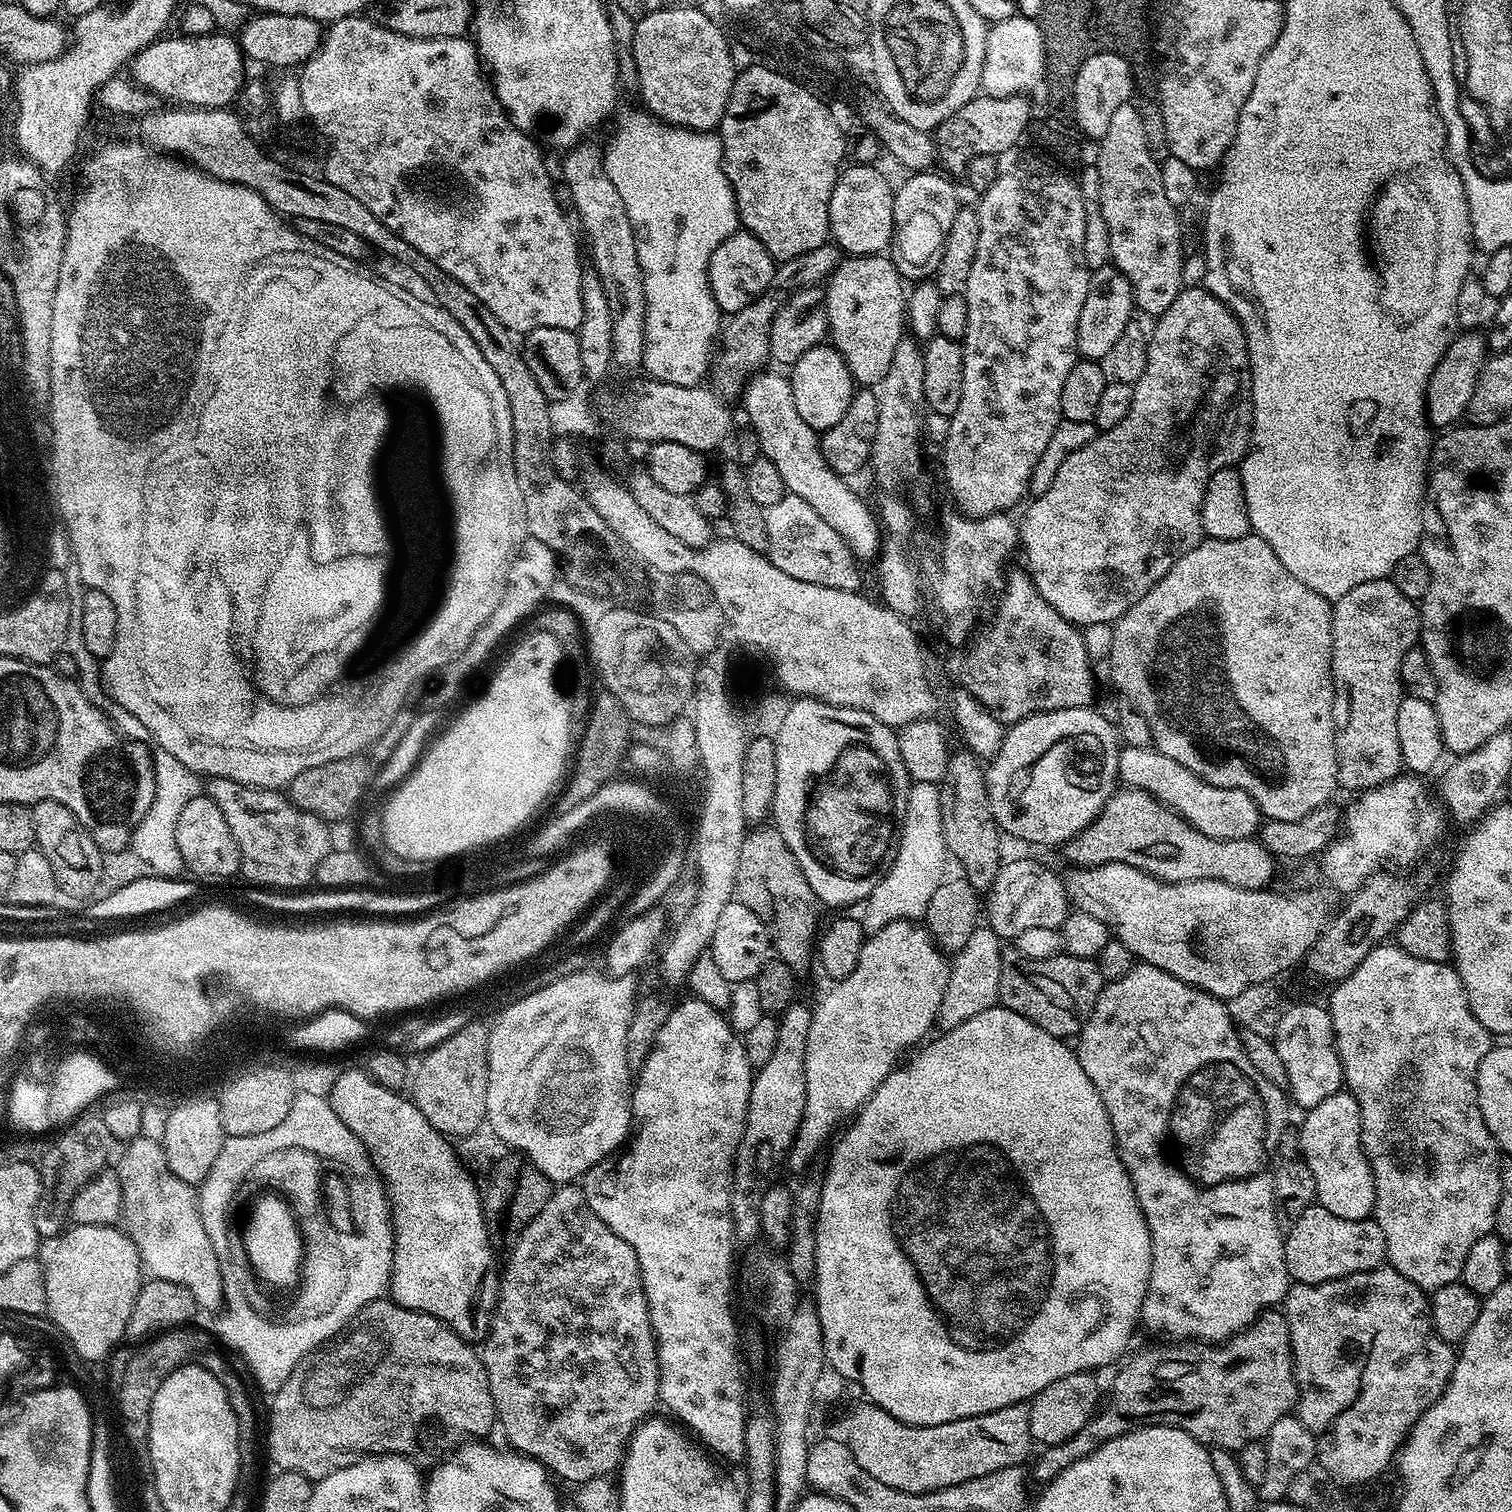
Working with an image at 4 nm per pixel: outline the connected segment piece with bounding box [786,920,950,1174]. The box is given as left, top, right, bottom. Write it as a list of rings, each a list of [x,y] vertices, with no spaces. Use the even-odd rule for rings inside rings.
[[[895,920],[865,939],[858,954],[858,966],[854,966],[846,978],[835,981],[831,985],[832,989],[814,1004],[804,1059],[806,1110],[800,1129],[796,1131],[796,1141],[792,1143],[786,1157],[787,1167],[792,1167],[796,1174],[803,1173],[809,1167],[807,1164],[815,1158],[816,1151],[828,1139],[833,1139],[832,1128],[838,1127],[840,1123],[843,1125],[849,1117],[859,1113],[878,1085],[897,1067],[901,1059],[899,1056],[907,1048],[915,1049],[929,1035],[927,1032],[937,1023],[943,991],[947,986],[949,965],[949,957],[923,923]]]

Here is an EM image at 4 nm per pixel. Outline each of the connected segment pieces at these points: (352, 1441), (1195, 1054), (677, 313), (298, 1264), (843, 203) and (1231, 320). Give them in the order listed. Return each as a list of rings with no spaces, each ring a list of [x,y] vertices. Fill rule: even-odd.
[[[391,1298],[369,1300],[349,1324],[345,1324],[336,1335],[324,1341],[319,1348],[308,1353],[294,1366],[284,1385],[271,1397],[272,1413],[268,1416],[268,1456],[285,1472],[297,1472],[313,1482],[320,1480],[339,1468],[363,1460],[365,1456],[403,1456],[421,1469],[428,1470],[440,1463],[445,1456],[460,1447],[469,1438],[484,1438],[497,1423],[498,1417],[492,1391],[486,1378],[480,1353],[469,1341],[463,1340],[450,1326],[438,1318],[413,1308],[404,1308]]]
[[[1136,962],[1124,976],[1105,983],[1104,989],[1098,994],[1098,1002],[1090,1018],[1085,1022],[1084,1029],[1079,1032],[1076,1042],[1077,1044],[1074,1044],[1076,1057],[1082,1070],[1086,1070],[1086,1078],[1094,1082],[1106,1106],[1112,1123],[1112,1132],[1116,1135],[1116,1148],[1120,1151],[1120,1160],[1132,1179],[1140,1209],[1143,1210],[1144,1220],[1148,1224],[1152,1243],[1152,1265],[1148,1293],[1142,1302],[1139,1323],[1143,1327],[1145,1324],[1150,1331],[1157,1332],[1160,1335],[1157,1337],[1171,1338],[1176,1342],[1223,1342],[1241,1332],[1243,1328],[1248,1328],[1261,1312],[1283,1305],[1290,1287],[1290,1277],[1284,1257],[1285,1233],[1282,1228],[1280,1232],[1281,1221],[1278,1219],[1272,1189],[1272,1170],[1280,1139],[1289,1127],[1289,1101],[1286,1099],[1285,1089],[1267,1080],[1252,1065],[1250,1058],[1246,1058],[1238,1025],[1232,1018],[1229,1005],[1201,988],[1174,978],[1174,974],[1158,966]]]
[[[643,107],[628,108],[624,113],[621,111],[615,117],[616,129],[612,132],[612,141],[608,148],[603,149],[604,168],[608,171],[610,182],[618,190],[618,198],[626,210],[626,214],[632,223],[632,234],[636,239],[636,254],[638,256],[638,266],[640,274],[644,279],[644,363],[643,371],[648,371],[647,375],[653,380],[660,380],[664,384],[674,386],[696,386],[705,379],[710,368],[710,357],[714,352],[714,345],[718,340],[718,333],[722,328],[722,313],[716,304],[712,291],[708,286],[708,263],[710,254],[726,242],[741,227],[740,214],[736,211],[736,196],[732,192],[732,186],[728,182],[728,176],[724,173],[724,147],[719,135],[715,131],[695,132],[692,128],[676,128],[672,124],[666,124],[663,120],[656,119],[651,112]]]
[[[277,1193],[263,1194],[253,1204],[240,1239],[254,1272],[265,1285],[293,1287],[299,1281],[303,1265],[303,1239],[291,1205]]]
[[[849,163],[836,178],[828,203],[828,230],[836,248],[848,256],[874,256],[892,242],[894,206],[893,185],[871,164]]]
[[[1197,286],[1185,287],[1180,291],[1178,298],[1174,298],[1174,302],[1166,306],[1164,313],[1155,317],[1153,324],[1156,325],[1150,328],[1146,370],[1142,370],[1142,378],[1138,378],[1138,382],[1132,385],[1134,402],[1130,402],[1130,414],[1126,414],[1126,418],[1122,418],[1118,426],[1100,432],[1089,444],[1074,450],[1074,454],[1070,454],[1070,458],[1066,458],[1066,462],[1058,466],[1058,474],[1054,474],[1054,482],[1050,482],[1049,488],[1040,496],[1032,496],[1023,505],[1024,513],[1018,516],[1018,544],[1022,552],[1024,548],[1023,563],[1028,577],[1034,582],[1038,594],[1042,594],[1042,598],[1046,598],[1046,602],[1050,602],[1050,606],[1054,606],[1054,610],[1062,614],[1062,618],[1077,626],[1111,625],[1122,614],[1126,614],[1126,610],[1130,610],[1130,606],[1134,606],[1138,598],[1145,596],[1163,578],[1166,570],[1170,570],[1170,566],[1174,566],[1178,558],[1182,558],[1182,554],[1200,543],[1200,507],[1206,494],[1206,482],[1210,482],[1213,472],[1219,468],[1239,465],[1252,437],[1252,371],[1246,334],[1239,318],[1214,294],[1210,294],[1207,288]]]

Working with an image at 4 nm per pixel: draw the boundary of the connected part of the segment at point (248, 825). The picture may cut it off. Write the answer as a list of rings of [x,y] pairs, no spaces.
[[[217,776],[211,777],[207,784],[206,795],[222,810],[222,814],[226,814],[230,834],[234,834],[238,842],[240,872],[248,879],[246,881],[269,890],[300,890],[313,883],[313,872],[334,844],[328,837],[330,828],[325,821],[302,810],[297,804],[292,803],[283,791],[274,788],[251,788],[242,786],[242,782],[234,782],[230,778]]]

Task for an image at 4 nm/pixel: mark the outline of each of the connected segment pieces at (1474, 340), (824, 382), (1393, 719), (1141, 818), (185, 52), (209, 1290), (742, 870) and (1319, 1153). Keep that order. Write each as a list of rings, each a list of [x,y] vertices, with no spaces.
[[[1468,330],[1457,335],[1445,351],[1444,357],[1438,362],[1425,396],[1428,423],[1433,429],[1448,430],[1465,419],[1470,398],[1474,398],[1474,386],[1478,386],[1480,372],[1490,355],[1489,341],[1485,337],[1483,340],[1480,336],[1483,335],[1476,330]]]
[[[820,344],[814,350],[806,350],[806,354],[802,354],[802,358],[791,365],[790,372],[794,406],[798,406],[798,414],[802,414],[806,426],[823,434],[830,426],[834,426],[834,422],[839,422],[842,414],[846,414],[846,406],[850,406],[854,391],[854,381],[842,354],[834,346]]]
[[[1391,578],[1362,582],[1350,594],[1342,594],[1332,604],[1332,678],[1344,687],[1348,695],[1348,717],[1343,717],[1342,727],[1336,738],[1338,784],[1349,788],[1352,794],[1382,786],[1387,780],[1401,775],[1402,761],[1398,742],[1398,702],[1402,695],[1400,667],[1402,654],[1417,647],[1420,638],[1420,610],[1417,601],[1406,598]]]
[[[1121,787],[1102,806],[1088,826],[1063,845],[1062,852],[1069,865],[1077,868],[1093,868],[1110,862],[1122,862],[1134,866],[1143,872],[1169,882],[1174,880],[1221,880],[1239,888],[1267,888],[1273,883],[1272,875],[1276,872],[1277,857],[1264,849],[1259,839],[1219,840],[1202,834],[1202,830],[1194,830],[1190,822],[1186,822],[1177,812],[1172,812],[1160,800],[1142,791],[1141,788]]]
[[[175,34],[167,40],[161,38],[154,41],[150,46],[142,49],[137,56],[130,61],[130,79],[140,88],[145,88],[155,93],[163,101],[171,102],[176,106],[190,108],[228,108],[231,100],[241,95],[246,84],[244,78],[244,64],[246,57],[240,51],[240,45],[231,35],[213,34],[210,36],[185,36]]]
[[[153,1137],[133,1139],[118,1163],[123,1231],[135,1242],[141,1265],[147,1271],[149,1268],[155,1279],[174,1282],[190,1290],[201,1309],[219,1309],[224,1302],[222,1278],[218,1259],[206,1236],[205,1219],[200,1216],[197,1189],[182,1182],[182,1178],[170,1170],[163,1145],[150,1138]]]
[[[753,828],[756,828],[753,832],[752,829],[745,831],[742,850],[738,850],[735,899],[758,914],[768,931],[771,951],[800,974],[803,968],[814,964],[814,945],[818,940],[816,919],[821,909],[814,890],[810,890],[810,882],[806,882],[806,874],[802,874],[802,866],[798,866],[798,858],[794,858],[777,828]]]
[[[1341,1090],[1330,1094],[1318,1102],[1318,1106],[1307,1109],[1303,1113],[1304,1125],[1298,1128],[1300,1133],[1300,1153],[1310,1166],[1310,1174],[1314,1174],[1316,1187],[1315,1203],[1322,1205],[1330,1214],[1338,1214],[1338,1218],[1347,1220],[1366,1220],[1373,1215],[1376,1207],[1376,1187],[1372,1167],[1368,1165],[1368,1155],[1364,1153],[1362,1142],[1362,1126],[1360,1125],[1360,1107],[1351,1092]]]

